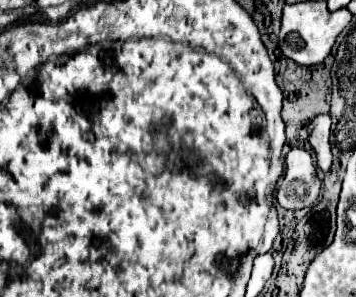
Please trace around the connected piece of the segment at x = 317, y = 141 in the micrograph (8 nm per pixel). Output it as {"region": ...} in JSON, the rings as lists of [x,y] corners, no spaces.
{"region":[[[317,115],[309,125],[309,143],[317,159],[317,167],[321,171],[329,171],[331,167],[331,117],[329,115]]]}

